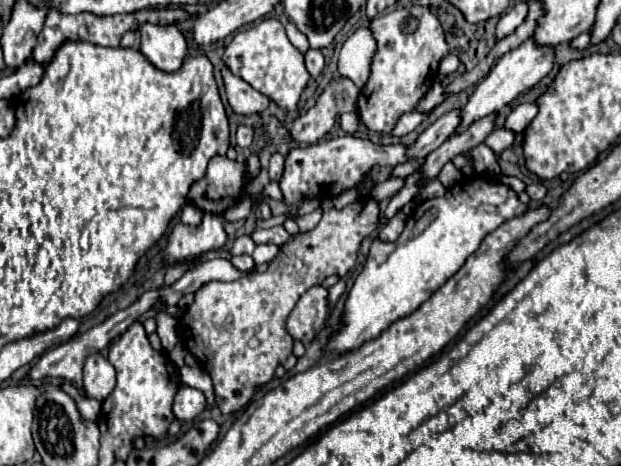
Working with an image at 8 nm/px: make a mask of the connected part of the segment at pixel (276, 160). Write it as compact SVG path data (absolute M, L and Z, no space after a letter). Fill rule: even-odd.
M274 153L270 157L270 167L268 167L268 173L270 173L270 179L272 181L278 181L282 177L282 171L284 171L284 157L280 153Z

